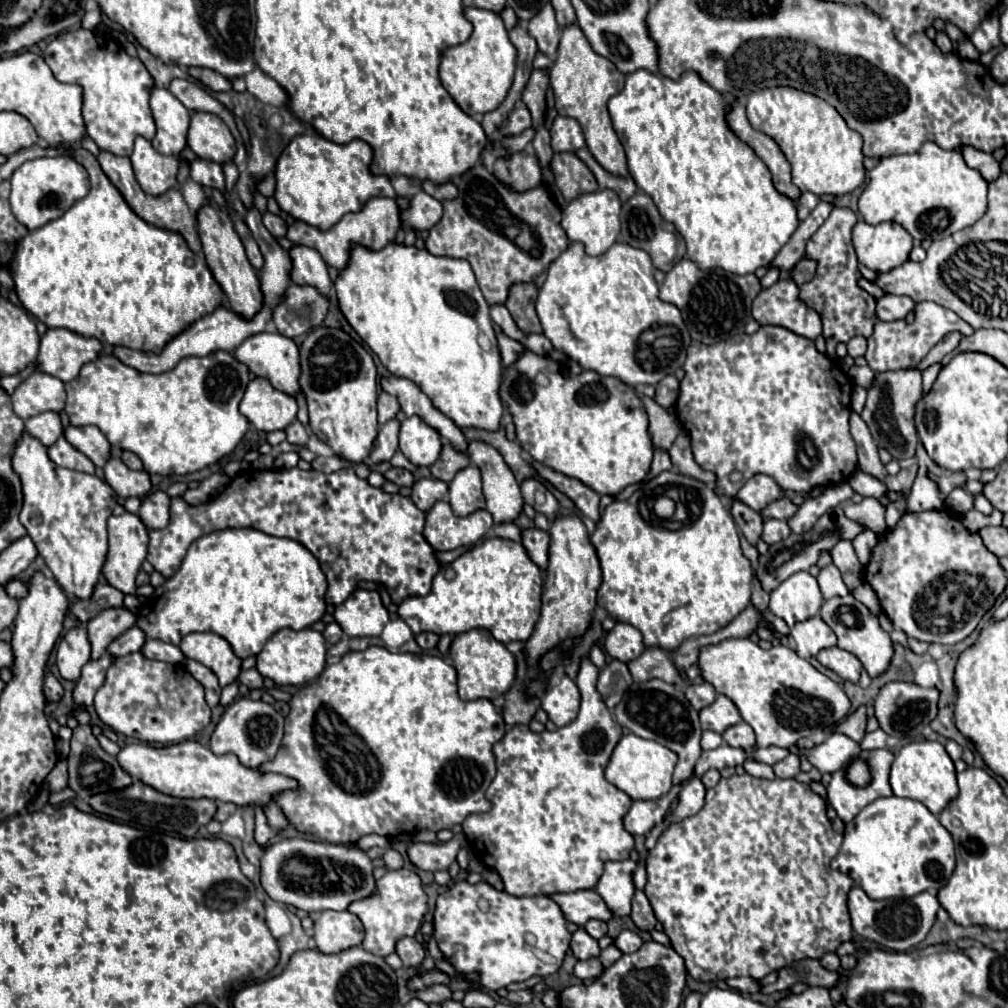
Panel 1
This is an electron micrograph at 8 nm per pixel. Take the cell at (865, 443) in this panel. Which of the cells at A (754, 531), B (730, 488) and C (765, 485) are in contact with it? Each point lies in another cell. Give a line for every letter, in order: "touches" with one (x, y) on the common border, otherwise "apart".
A: apart
B: touches (853, 439)
C: apart

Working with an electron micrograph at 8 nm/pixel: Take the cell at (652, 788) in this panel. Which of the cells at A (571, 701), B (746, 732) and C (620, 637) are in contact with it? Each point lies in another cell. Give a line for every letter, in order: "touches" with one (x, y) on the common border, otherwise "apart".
A: apart
B: apart
C: apart

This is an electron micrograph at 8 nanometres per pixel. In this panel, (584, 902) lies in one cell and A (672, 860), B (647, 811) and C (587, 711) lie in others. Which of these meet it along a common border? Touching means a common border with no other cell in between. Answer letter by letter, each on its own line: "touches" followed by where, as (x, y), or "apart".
A: apart
B: apart
C: touches (572, 892)

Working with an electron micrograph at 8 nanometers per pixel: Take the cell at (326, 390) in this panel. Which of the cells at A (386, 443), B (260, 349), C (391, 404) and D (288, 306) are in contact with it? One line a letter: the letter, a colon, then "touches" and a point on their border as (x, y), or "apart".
A: touches (373, 442)
B: touches (300, 369)
C: touches (377, 408)
D: touches (313, 328)

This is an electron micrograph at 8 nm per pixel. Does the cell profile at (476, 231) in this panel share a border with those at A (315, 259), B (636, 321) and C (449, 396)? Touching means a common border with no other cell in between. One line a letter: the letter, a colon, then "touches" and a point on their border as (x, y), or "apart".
A: apart
B: touches (557, 256)
C: touches (470, 268)

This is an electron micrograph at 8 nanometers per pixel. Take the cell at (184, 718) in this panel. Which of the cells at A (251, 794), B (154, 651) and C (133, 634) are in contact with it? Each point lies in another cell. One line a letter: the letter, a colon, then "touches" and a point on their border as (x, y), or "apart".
A: touches (163, 745)
B: touches (160, 660)
C: touches (127, 654)

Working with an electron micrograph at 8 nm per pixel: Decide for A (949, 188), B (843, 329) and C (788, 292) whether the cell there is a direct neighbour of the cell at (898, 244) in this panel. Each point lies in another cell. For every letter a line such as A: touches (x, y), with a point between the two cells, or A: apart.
A: touches (891, 221)
B: touches (853, 244)
C: apart

